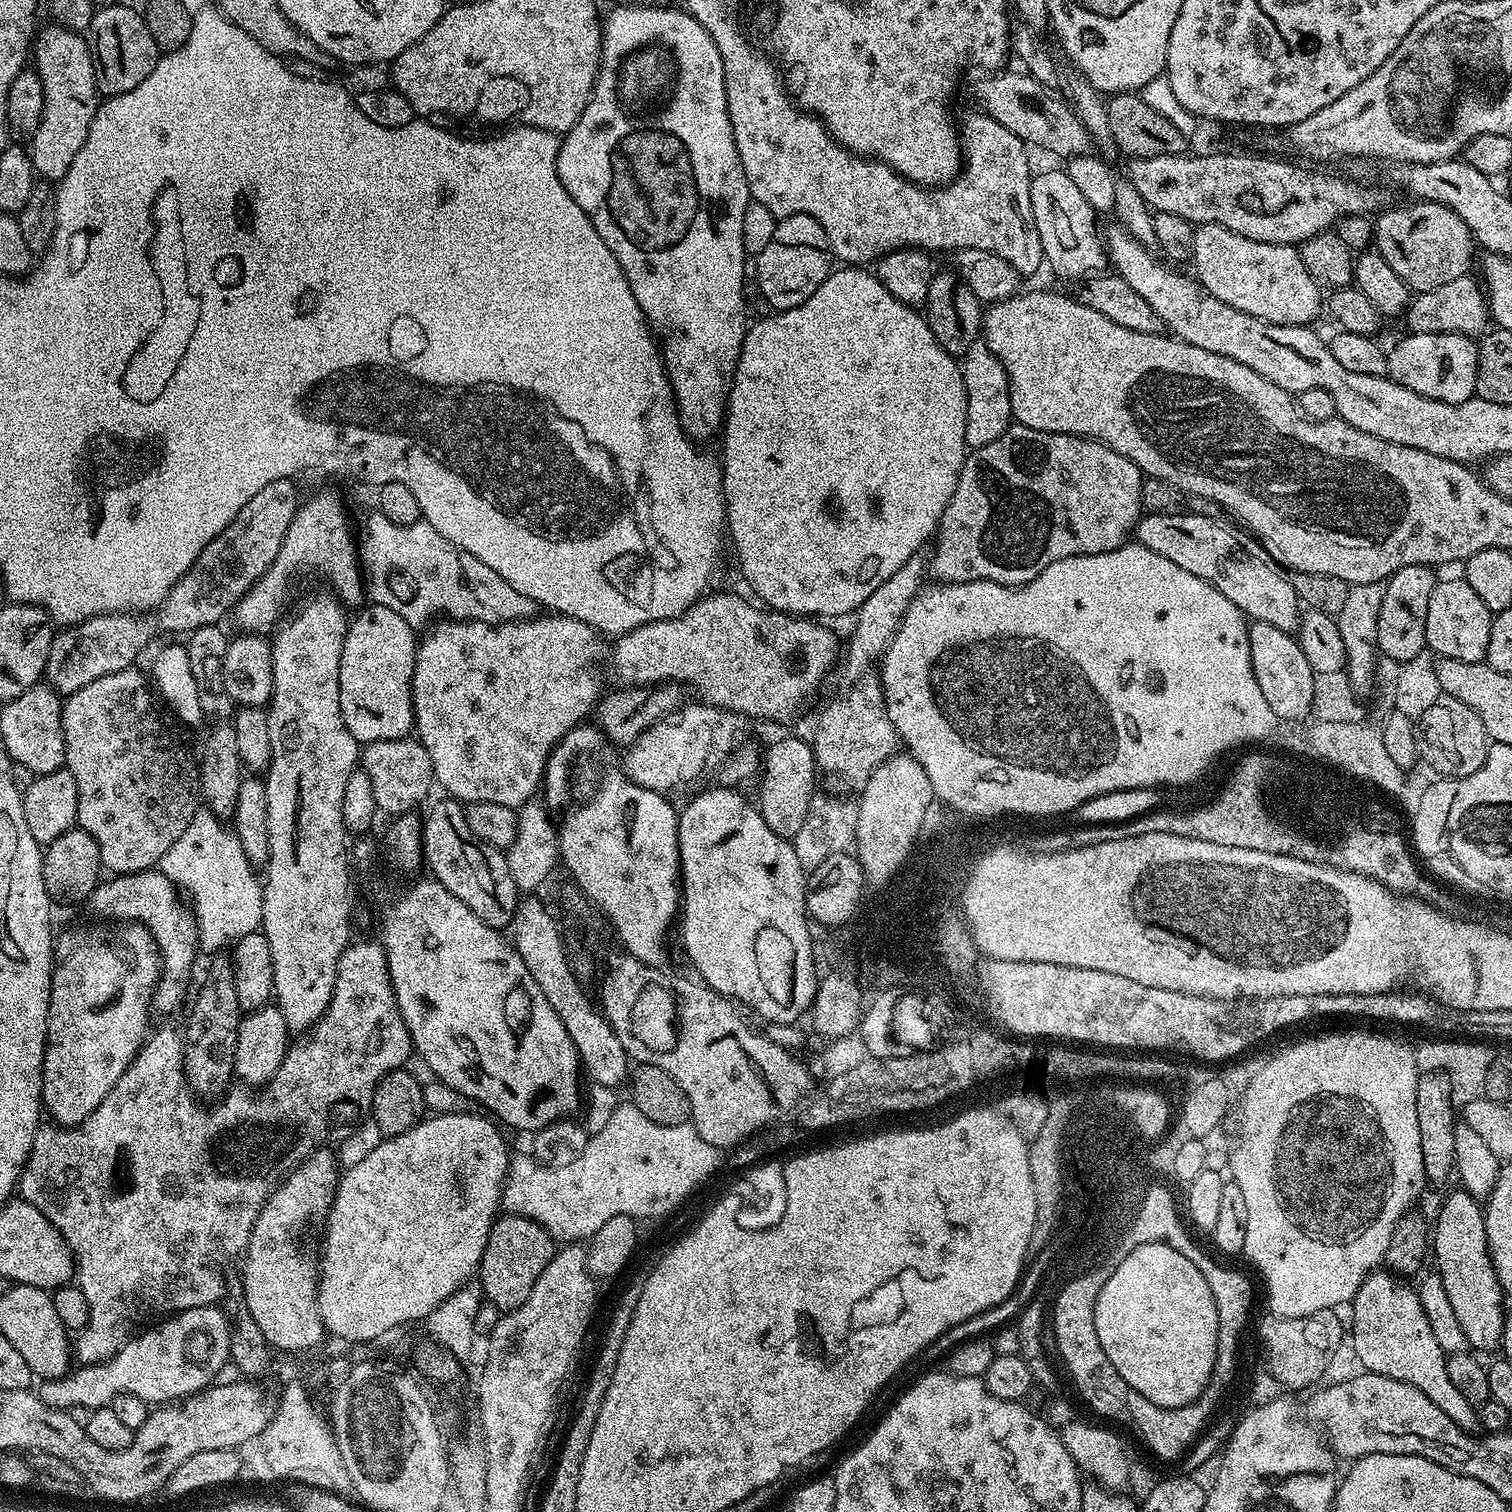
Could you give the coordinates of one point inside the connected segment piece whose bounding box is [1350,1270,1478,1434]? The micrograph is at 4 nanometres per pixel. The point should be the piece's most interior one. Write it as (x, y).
(1390, 1335)

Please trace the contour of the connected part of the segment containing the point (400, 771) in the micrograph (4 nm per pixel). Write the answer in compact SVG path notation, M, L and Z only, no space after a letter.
M419 739L379 740L363 745L362 771L370 774L374 786L374 802L381 813L389 812L389 817L401 816L404 812L416 812L419 804L434 788L430 754L420 745Z

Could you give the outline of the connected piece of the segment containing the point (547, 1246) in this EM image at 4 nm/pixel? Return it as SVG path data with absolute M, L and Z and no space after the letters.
M501 1215L488 1229L486 1250L480 1259L478 1283L483 1299L500 1314L518 1310L530 1298L534 1282L538 1282L553 1255L553 1238L540 1224L525 1216Z

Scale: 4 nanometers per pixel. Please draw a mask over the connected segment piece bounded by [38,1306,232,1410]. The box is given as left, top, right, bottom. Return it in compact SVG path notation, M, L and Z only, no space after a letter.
M219 1307L195 1308L177 1312L161 1319L152 1327L144 1330L149 1330L149 1332L141 1331L139 1334L133 1335L128 1343L122 1345L110 1359L103 1360L101 1364L85 1364L69 1371L66 1376L59 1376L56 1380L43 1381L39 1385L41 1388L38 1388L40 1400L46 1402L46 1406L51 1408L95 1410L111 1405L116 1397L125 1395L137 1396L138 1399L149 1405L160 1406L165 1402L180 1402L195 1393L205 1391L217 1379L215 1376L223 1370L224 1363L226 1365L229 1363L232 1325Z

